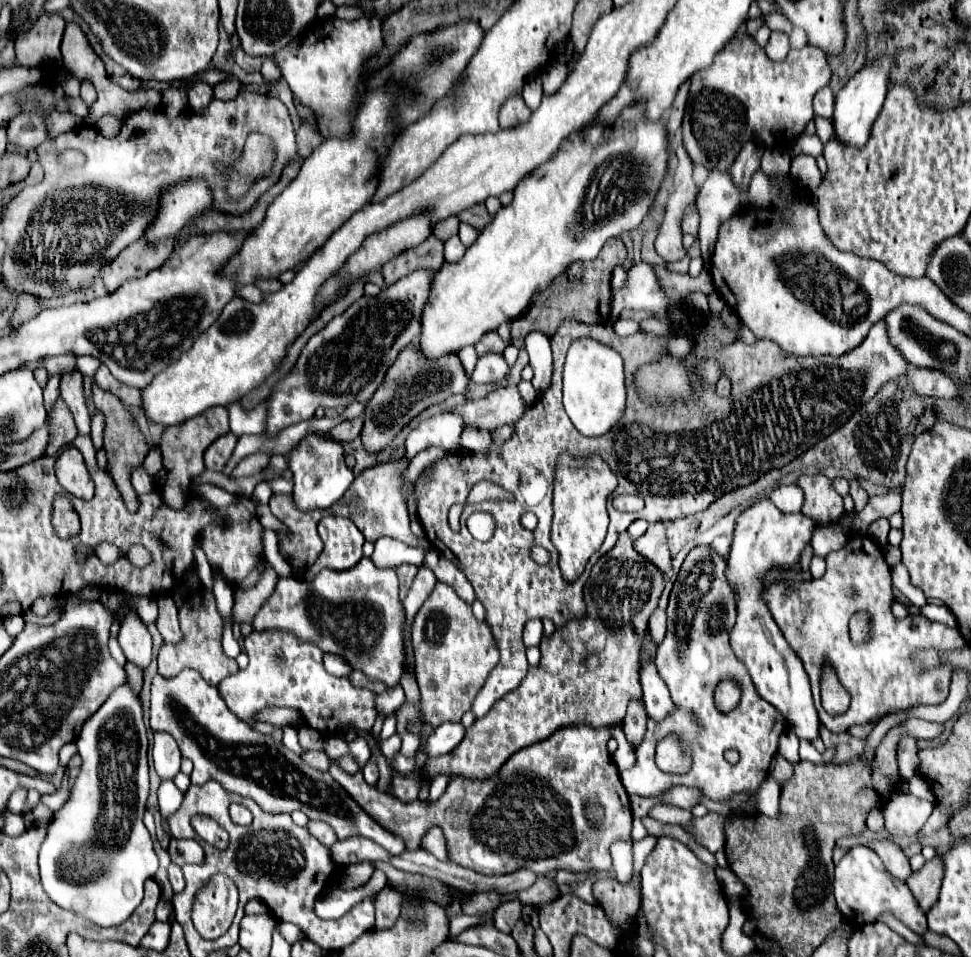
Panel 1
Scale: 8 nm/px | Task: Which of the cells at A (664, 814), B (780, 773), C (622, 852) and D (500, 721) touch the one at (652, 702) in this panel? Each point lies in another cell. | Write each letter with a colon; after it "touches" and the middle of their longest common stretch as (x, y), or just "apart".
A: apart
B: apart
C: apart
D: touches (639, 681)

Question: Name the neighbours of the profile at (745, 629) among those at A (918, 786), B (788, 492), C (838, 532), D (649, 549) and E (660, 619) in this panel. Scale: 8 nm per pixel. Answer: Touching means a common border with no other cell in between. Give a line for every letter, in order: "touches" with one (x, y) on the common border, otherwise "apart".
A: apart
B: touches (780, 509)
C: touches (811, 535)
D: apart
E: apart

